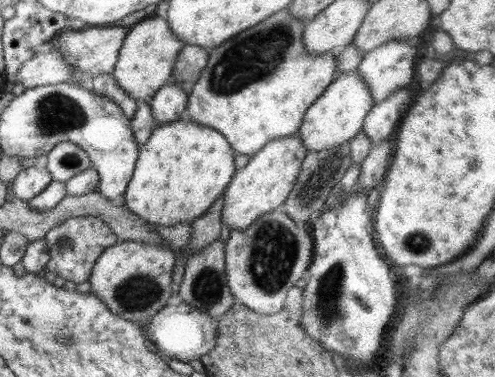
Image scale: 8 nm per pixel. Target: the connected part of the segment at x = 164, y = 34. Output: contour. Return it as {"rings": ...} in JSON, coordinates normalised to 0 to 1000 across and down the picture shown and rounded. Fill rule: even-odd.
{"rings":[[[295,42],[269,72],[259,74],[248,127],[240,133],[240,159],[226,199],[240,228],[273,265],[303,271],[307,255],[347,207],[349,172],[374,111],[362,106],[343,77],[339,58],[319,42]]]}

